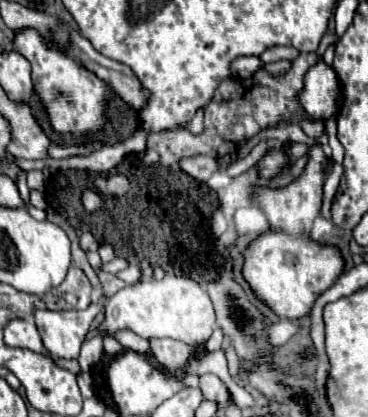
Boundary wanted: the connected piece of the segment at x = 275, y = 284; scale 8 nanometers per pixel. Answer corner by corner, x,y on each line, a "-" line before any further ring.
314,144
308,150
308,164
304,172
294,182
284,188
254,186
252,190
256,206
268,218
270,232
260,234
244,250
242,278
248,282
256,298
280,318
298,320
310,314
318,296
344,272
344,256
340,250
336,246
326,246
308,234
312,222
320,216
322,186
330,170
332,158
324,154
322,144

